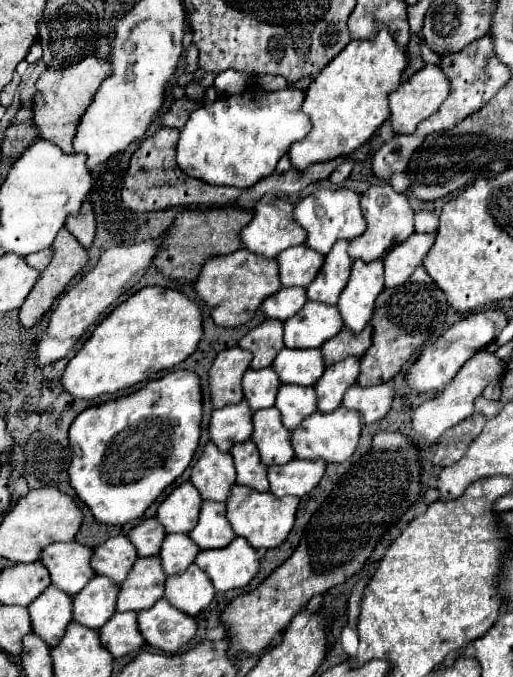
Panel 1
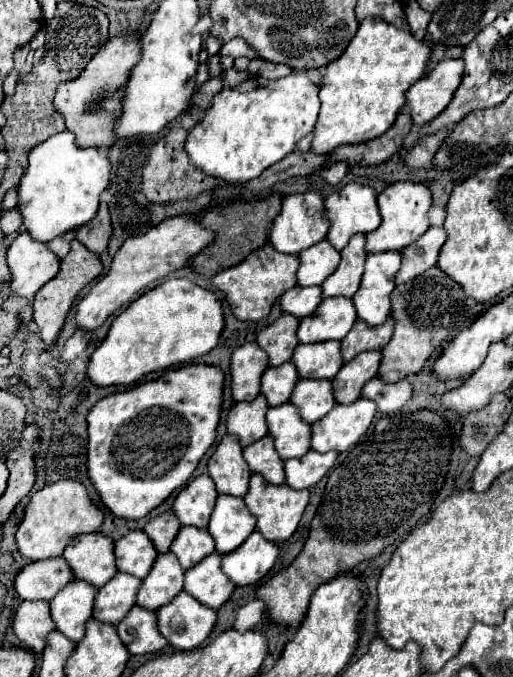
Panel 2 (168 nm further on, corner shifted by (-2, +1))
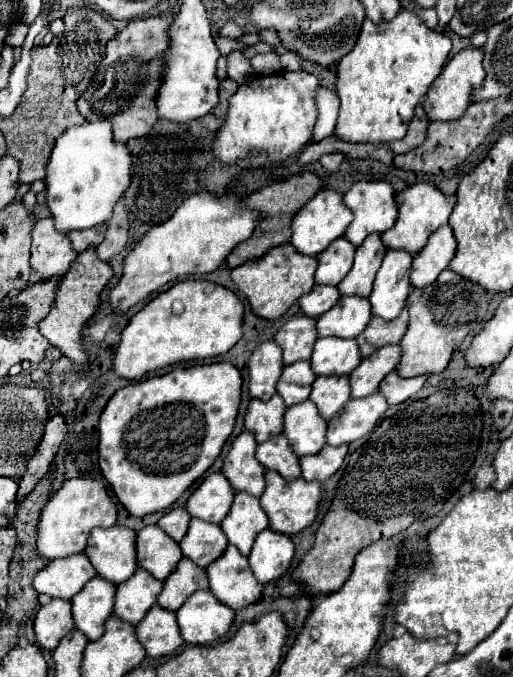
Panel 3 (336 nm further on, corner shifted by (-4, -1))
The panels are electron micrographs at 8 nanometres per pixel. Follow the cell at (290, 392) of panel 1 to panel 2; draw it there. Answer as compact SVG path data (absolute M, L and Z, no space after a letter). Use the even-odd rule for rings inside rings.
M301 379L293 391L291 403L299 409L307 423L315 423L335 405L333 385L329 379Z

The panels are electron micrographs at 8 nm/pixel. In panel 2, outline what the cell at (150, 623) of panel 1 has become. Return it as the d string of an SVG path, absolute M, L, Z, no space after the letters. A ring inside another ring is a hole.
M181 591L171 603L157 611L157 619L159 631L169 645L185 651L199 647L209 637L217 621L217 611L207 609L195 601L195 597Z

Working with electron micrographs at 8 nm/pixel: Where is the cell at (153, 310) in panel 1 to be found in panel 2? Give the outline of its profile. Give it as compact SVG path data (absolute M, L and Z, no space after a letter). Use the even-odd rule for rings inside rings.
M167 279L159 287L137 297L131 307L127 307L111 325L105 341L95 349L89 361L87 375L95 385L133 385L143 375L159 369L169 369L177 363L187 363L195 357L203 357L211 349L217 347L221 331L225 327L223 303L217 299L213 291L207 291L193 283L191 279Z

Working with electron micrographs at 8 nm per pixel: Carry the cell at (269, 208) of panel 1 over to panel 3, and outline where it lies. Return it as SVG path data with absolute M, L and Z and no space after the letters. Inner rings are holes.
M323 189L319 191L313 199L309 199L301 211L297 211L297 215L293 215L291 221L291 245L301 253L301 255L319 255L323 249L327 249L327 245L331 241L335 241L337 237L343 237L345 227L353 221L353 213L343 205L343 195L337 191L329 191Z

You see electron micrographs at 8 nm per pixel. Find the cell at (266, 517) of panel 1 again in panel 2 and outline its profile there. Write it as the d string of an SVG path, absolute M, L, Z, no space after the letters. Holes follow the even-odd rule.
M253 475L251 483L249 483L249 491L243 499L245 499L251 515L257 519L257 531L267 541L277 543L277 541L289 539L295 533L295 529L303 517L303 511L309 503L309 491L305 491L305 489L295 491L287 485L267 485L267 481L263 481L263 477Z

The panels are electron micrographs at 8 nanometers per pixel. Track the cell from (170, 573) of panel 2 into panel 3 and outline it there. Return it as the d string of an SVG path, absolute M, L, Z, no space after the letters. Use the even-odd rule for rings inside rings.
M181 559L175 567L175 571L163 581L163 589L157 595L157 605L165 607L167 611L175 611L185 603L189 595L193 595L199 589L207 589L205 569L197 567L195 563L189 563L189 559Z

